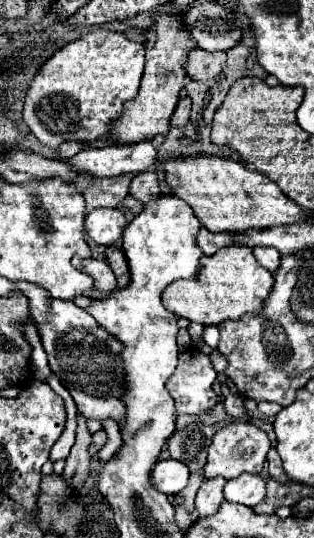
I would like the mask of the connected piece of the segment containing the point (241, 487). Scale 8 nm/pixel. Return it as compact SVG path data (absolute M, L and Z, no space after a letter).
M243 473L241 477L227 481L227 485L223 487L223 495L231 503L255 507L265 497L265 479L259 475Z

